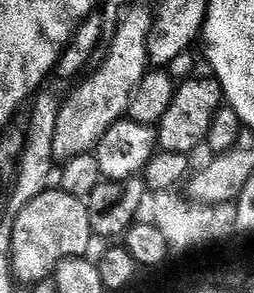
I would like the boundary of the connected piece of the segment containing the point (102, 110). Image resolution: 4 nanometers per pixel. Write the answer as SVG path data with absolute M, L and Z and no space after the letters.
M121 18L116 26L102 65L88 75L68 97L61 102L54 132L53 157L55 162L65 163L76 156L89 154L109 129L126 114L132 93L147 74L150 62L147 39L153 20Z

